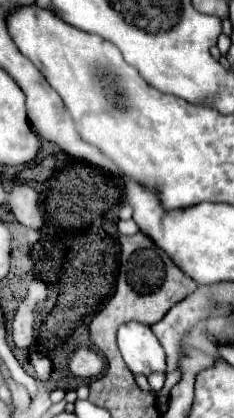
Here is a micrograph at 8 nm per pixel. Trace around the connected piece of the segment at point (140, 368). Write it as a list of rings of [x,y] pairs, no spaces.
[[[128,321],[118,329],[118,347],[132,373],[152,373],[166,369],[166,355],[152,329],[138,321]]]

